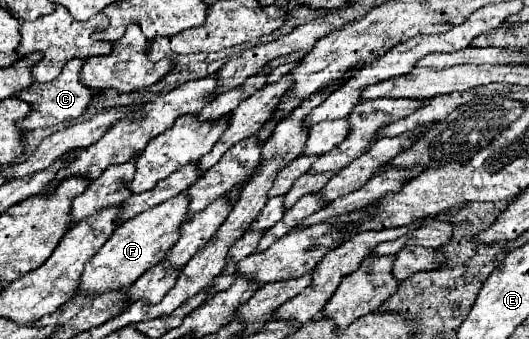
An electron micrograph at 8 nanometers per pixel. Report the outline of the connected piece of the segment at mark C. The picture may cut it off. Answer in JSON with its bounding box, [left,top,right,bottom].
[17,58,93,132]

